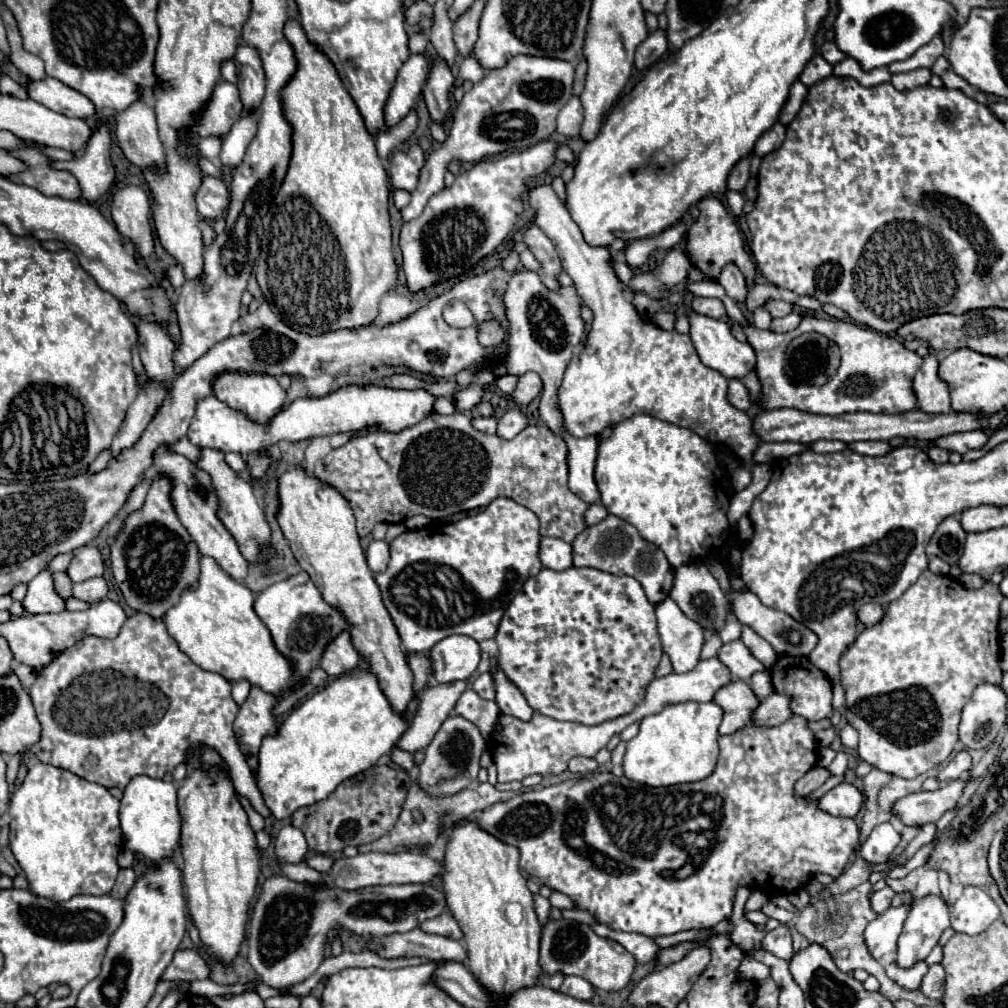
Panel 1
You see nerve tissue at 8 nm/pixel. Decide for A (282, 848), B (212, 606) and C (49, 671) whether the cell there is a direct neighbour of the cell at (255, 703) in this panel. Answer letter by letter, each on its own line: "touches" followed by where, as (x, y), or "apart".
A: apart
B: touches (266, 692)
C: touches (235, 735)

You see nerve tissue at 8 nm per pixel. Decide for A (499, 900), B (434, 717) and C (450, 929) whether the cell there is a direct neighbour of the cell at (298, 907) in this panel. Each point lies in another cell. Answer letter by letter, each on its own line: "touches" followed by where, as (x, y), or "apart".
A: touches (444, 898)
B: apart
C: touches (432, 918)

